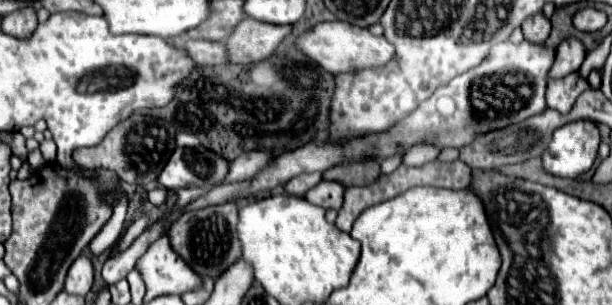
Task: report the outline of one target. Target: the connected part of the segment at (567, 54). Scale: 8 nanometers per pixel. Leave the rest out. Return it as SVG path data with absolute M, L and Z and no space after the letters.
M568 38L564 40L558 48L556 48L556 60L554 60L554 66L548 74L548 80L554 80L554 78L564 78L566 74L572 74L572 72L578 72L582 60L586 56L586 48L576 40L576 38Z

